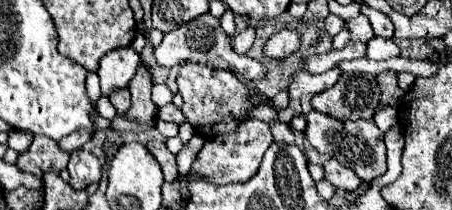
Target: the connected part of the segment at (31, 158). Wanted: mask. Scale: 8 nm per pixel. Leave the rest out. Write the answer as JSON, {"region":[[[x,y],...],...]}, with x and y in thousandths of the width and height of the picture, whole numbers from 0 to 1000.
{"region":[[[77,648],[64,714],[38,752],[42,800],[55,800],[55,819],[77,819],[82,838],[95,838],[104,810],[135,819],[148,800],[148,771],[153,724],[135,714],[131,686],[104,648]]]}

